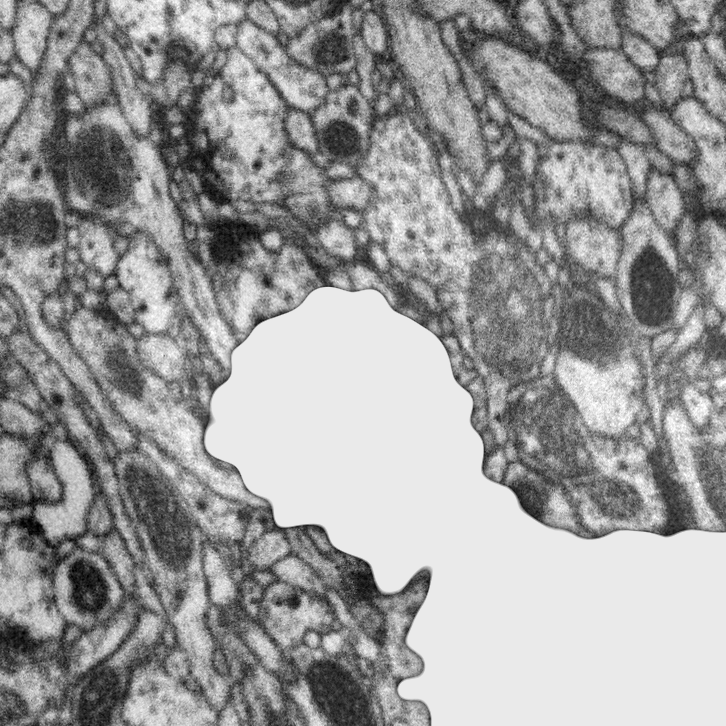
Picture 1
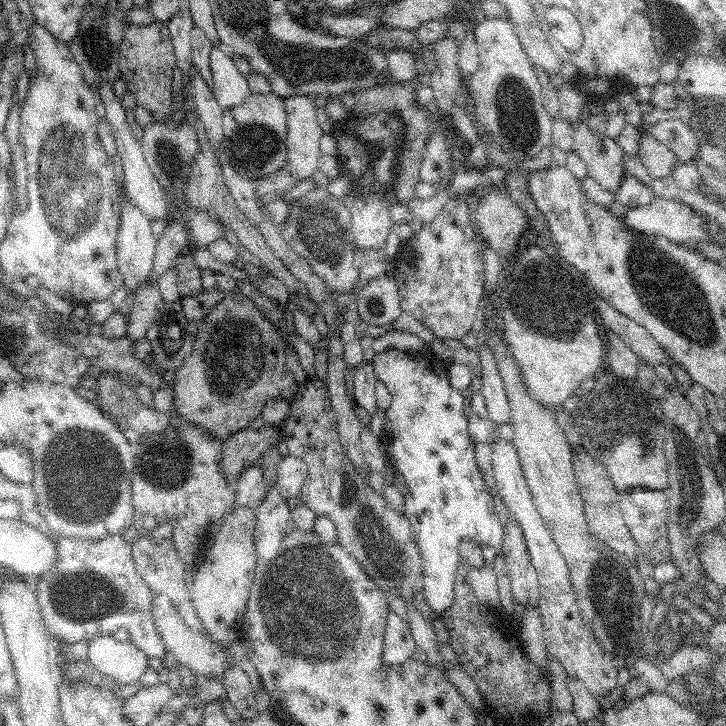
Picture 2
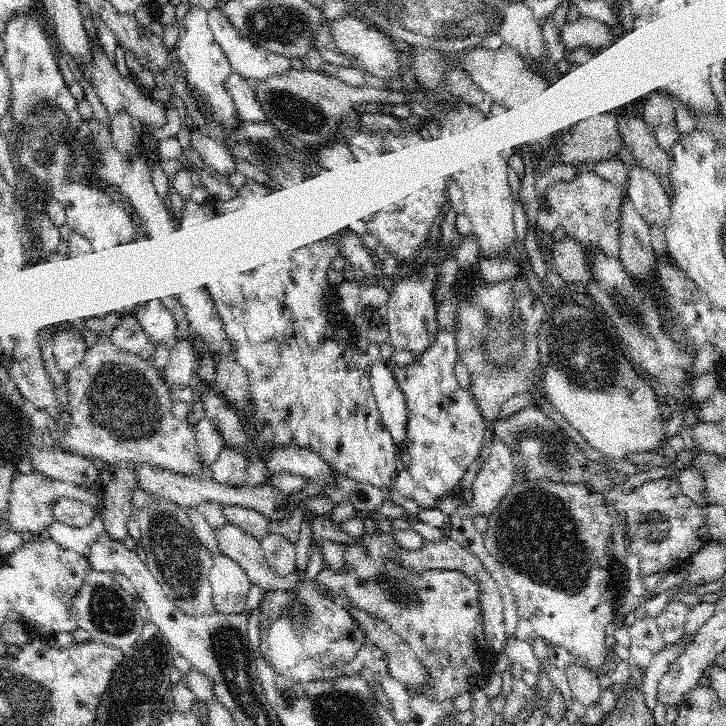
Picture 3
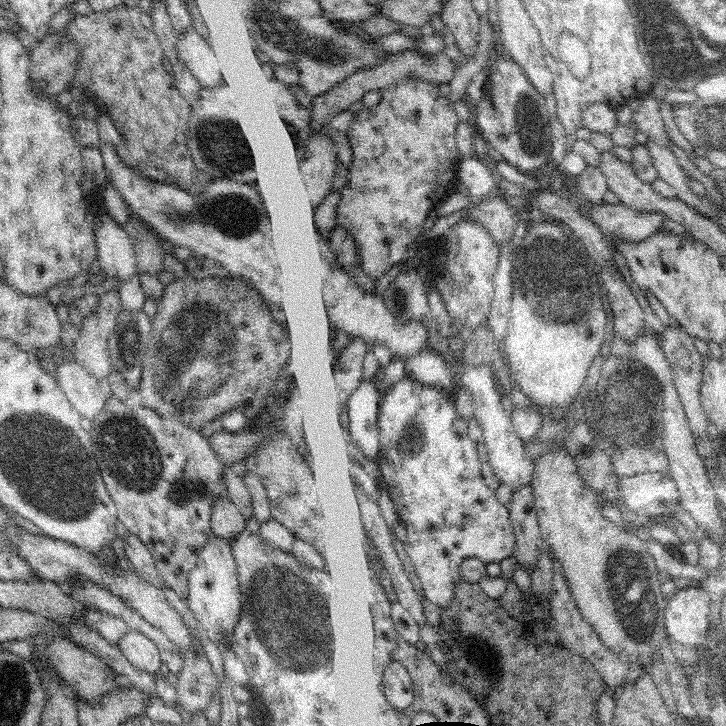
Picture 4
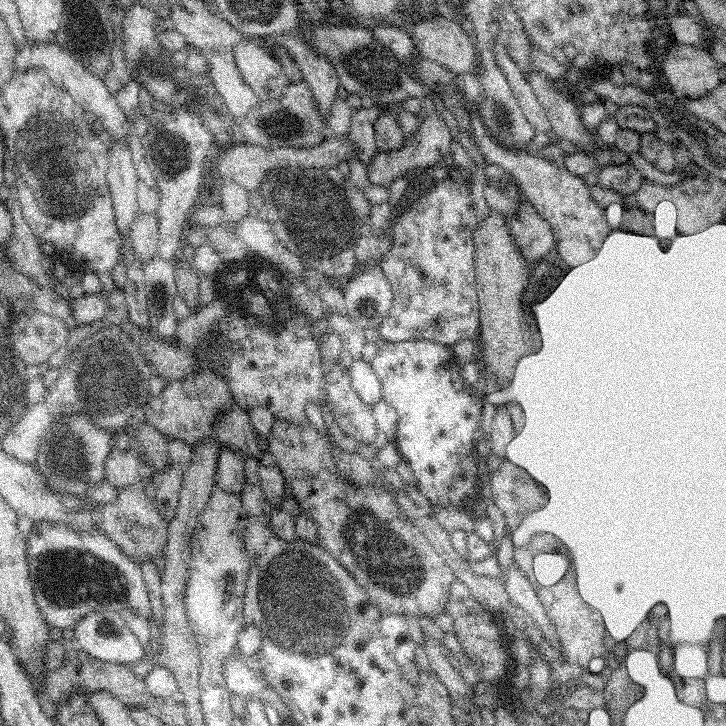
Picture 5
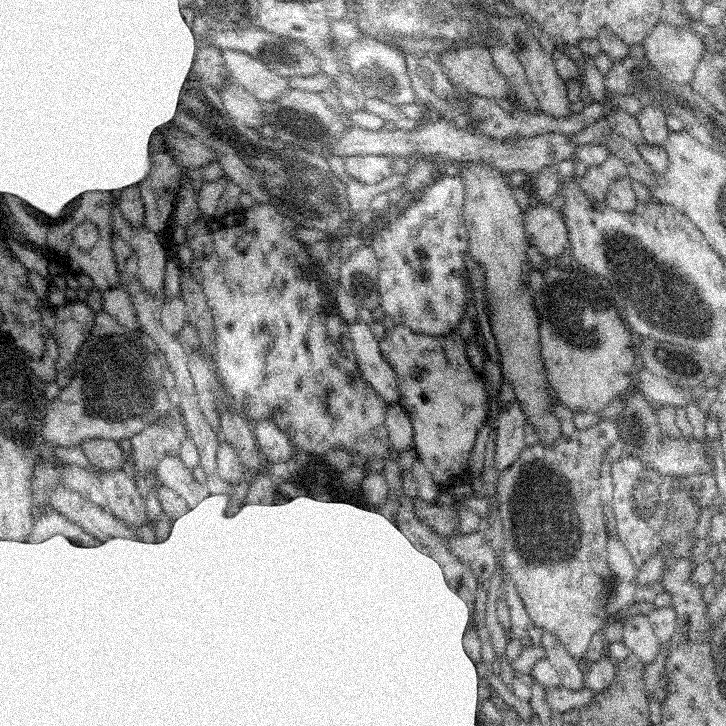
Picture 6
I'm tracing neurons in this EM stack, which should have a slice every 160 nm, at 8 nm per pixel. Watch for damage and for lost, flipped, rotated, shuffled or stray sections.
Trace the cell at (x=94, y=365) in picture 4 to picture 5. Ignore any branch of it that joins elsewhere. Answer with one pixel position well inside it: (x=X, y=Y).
(x=144, y=232)

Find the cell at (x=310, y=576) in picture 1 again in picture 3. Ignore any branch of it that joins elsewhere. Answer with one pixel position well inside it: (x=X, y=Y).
(x=235, y=544)

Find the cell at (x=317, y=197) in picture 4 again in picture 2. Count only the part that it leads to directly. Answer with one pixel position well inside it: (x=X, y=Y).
(x=303, y=144)

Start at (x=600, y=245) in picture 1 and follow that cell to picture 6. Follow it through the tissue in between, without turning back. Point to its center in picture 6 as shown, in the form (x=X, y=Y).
(x=547, y=226)

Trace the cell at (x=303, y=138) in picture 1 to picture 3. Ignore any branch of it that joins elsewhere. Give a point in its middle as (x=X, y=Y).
(x=247, y=106)

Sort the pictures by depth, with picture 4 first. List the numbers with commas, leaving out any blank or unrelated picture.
4, 2, 5, 6, 3, 1

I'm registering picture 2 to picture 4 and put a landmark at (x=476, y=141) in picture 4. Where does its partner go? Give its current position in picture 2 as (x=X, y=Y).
(x=459, y=141)

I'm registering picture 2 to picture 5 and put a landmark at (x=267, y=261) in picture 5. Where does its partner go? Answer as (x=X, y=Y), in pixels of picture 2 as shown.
(x=276, y=268)

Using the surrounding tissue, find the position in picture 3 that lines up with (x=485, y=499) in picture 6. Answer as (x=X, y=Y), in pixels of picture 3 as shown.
(x=475, y=524)

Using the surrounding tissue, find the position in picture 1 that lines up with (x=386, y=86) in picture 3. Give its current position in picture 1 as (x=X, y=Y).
(x=387, y=82)

